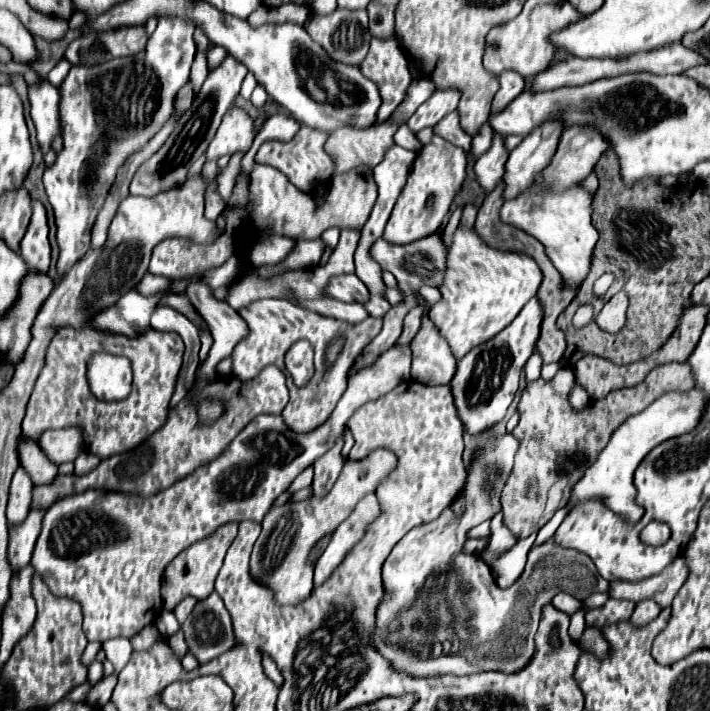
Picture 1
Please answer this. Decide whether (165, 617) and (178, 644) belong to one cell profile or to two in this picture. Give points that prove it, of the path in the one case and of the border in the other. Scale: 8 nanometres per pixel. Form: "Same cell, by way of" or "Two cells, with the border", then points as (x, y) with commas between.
Two cells, with the border (168, 637), (173, 636), (181, 629)

